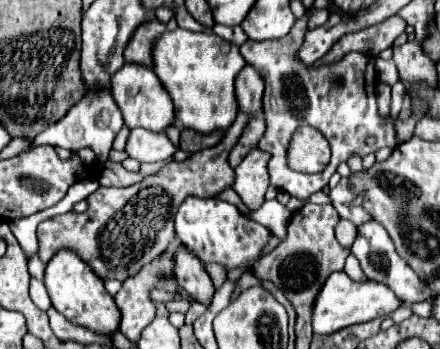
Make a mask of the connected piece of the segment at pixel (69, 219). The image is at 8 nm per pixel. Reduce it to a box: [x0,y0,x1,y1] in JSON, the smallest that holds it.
[38,114,248,280]

